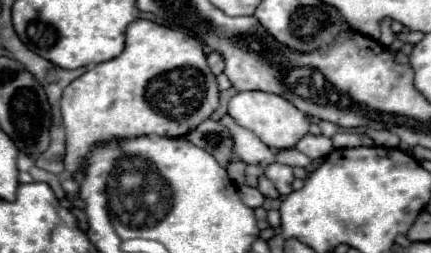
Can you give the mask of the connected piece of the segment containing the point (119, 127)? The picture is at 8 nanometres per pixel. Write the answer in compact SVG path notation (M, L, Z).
M135 20L127 26L125 50L117 58L95 64L63 90L61 114L67 130L65 170L69 172L71 178L81 176L83 160L89 156L93 146L99 146L103 142L153 134L167 138L187 136L189 130L195 130L217 108L219 108L219 88L213 72L205 62L201 42L181 30L165 28L151 20Z

